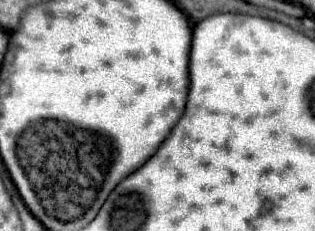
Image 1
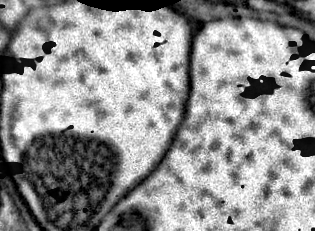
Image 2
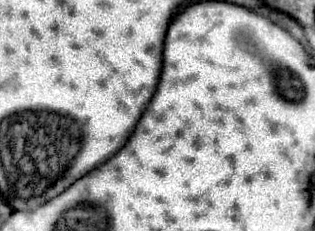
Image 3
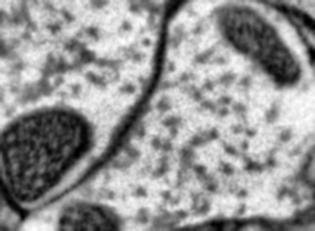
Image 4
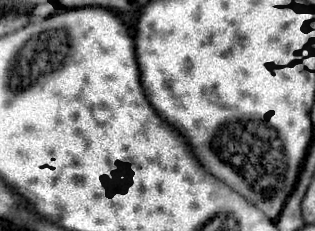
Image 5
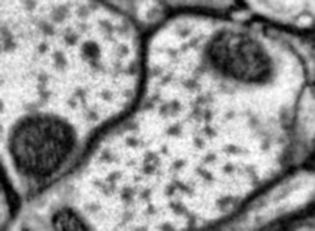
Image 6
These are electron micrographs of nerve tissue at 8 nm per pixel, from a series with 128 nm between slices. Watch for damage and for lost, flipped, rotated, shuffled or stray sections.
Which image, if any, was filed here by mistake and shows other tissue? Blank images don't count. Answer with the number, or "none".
none

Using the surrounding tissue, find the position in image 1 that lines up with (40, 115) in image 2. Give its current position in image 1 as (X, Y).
(34, 102)

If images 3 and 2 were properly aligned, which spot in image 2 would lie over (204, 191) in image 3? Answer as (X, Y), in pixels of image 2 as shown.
(237, 203)

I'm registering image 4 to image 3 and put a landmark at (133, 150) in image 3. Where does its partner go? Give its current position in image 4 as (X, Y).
(142, 149)

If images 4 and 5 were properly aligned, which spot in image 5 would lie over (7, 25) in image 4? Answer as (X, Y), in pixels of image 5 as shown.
(282, 36)

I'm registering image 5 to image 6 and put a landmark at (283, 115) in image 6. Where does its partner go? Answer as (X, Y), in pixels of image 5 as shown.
(9, 116)

